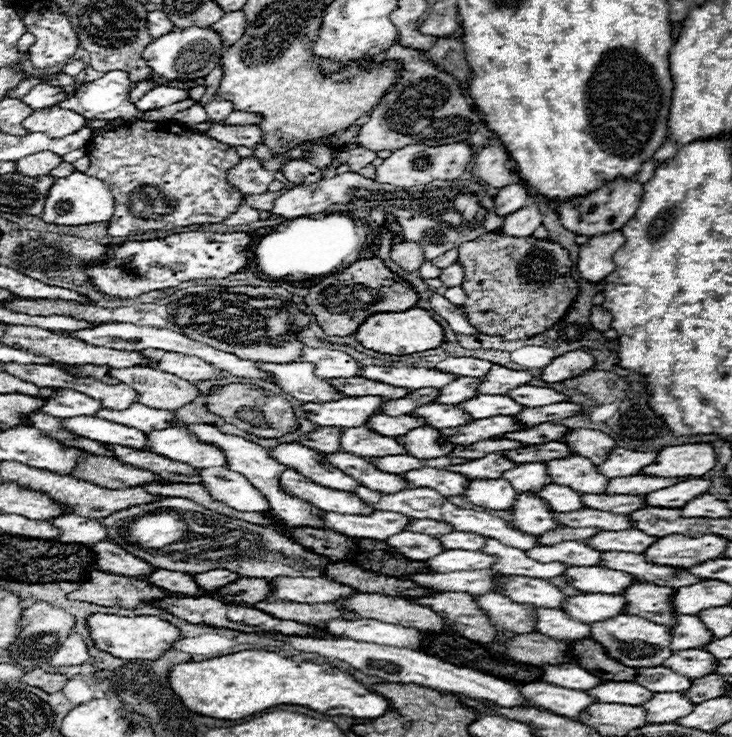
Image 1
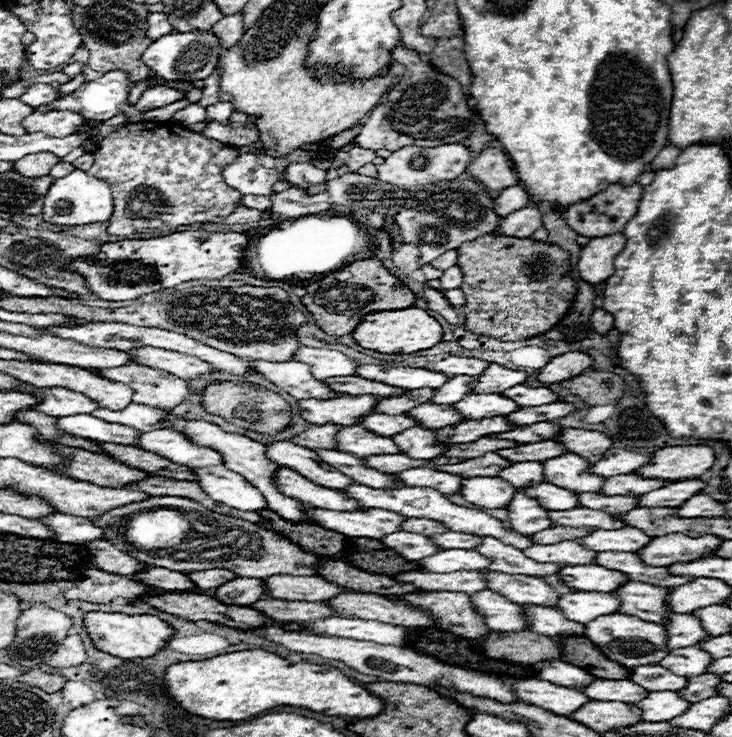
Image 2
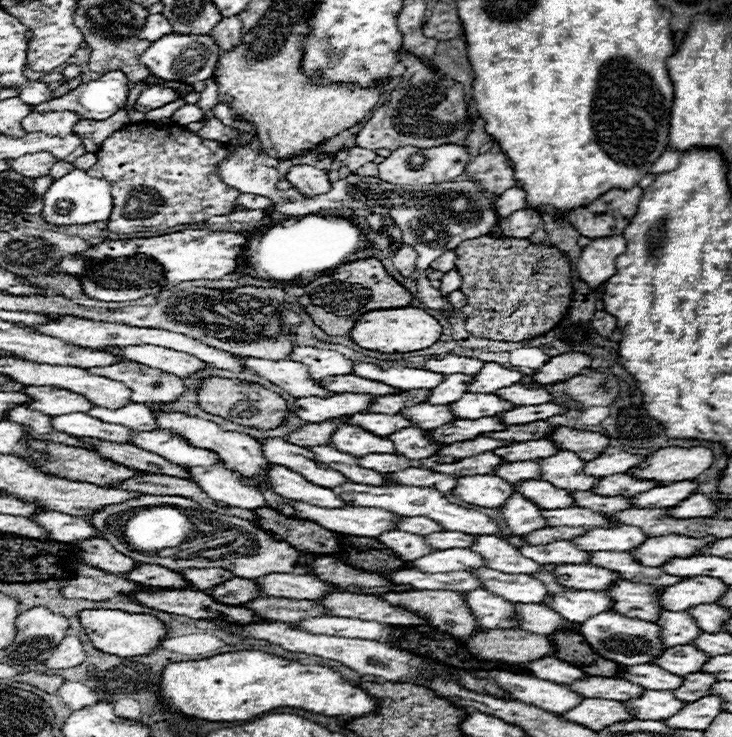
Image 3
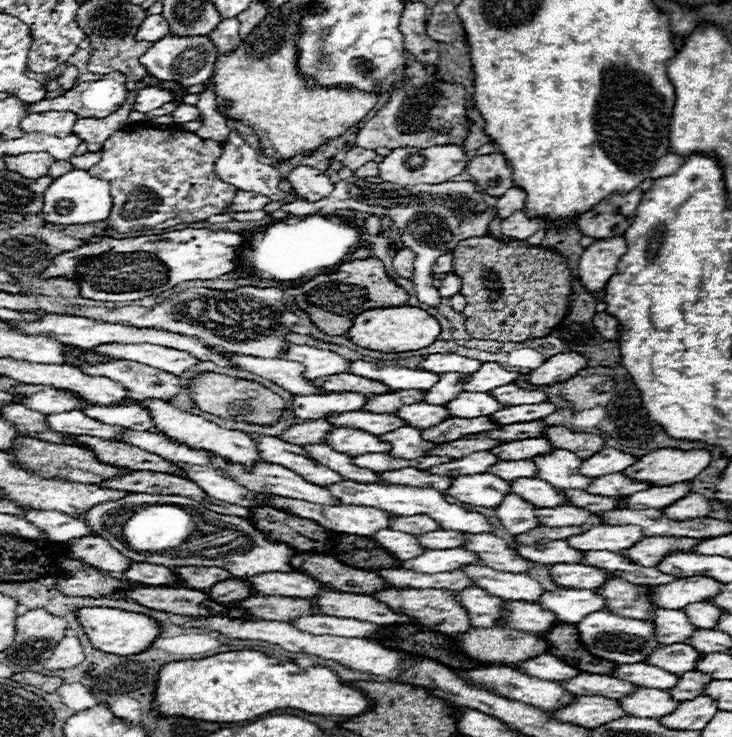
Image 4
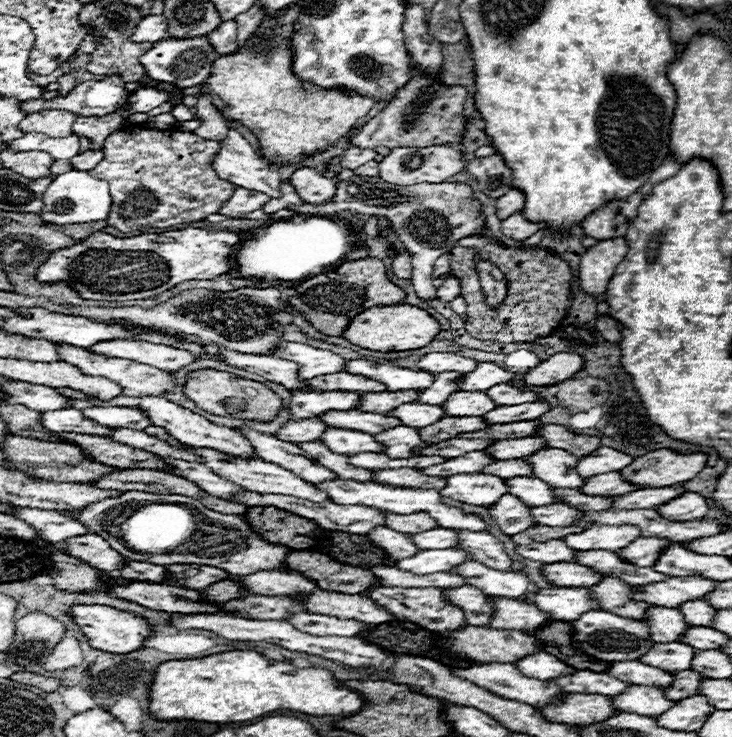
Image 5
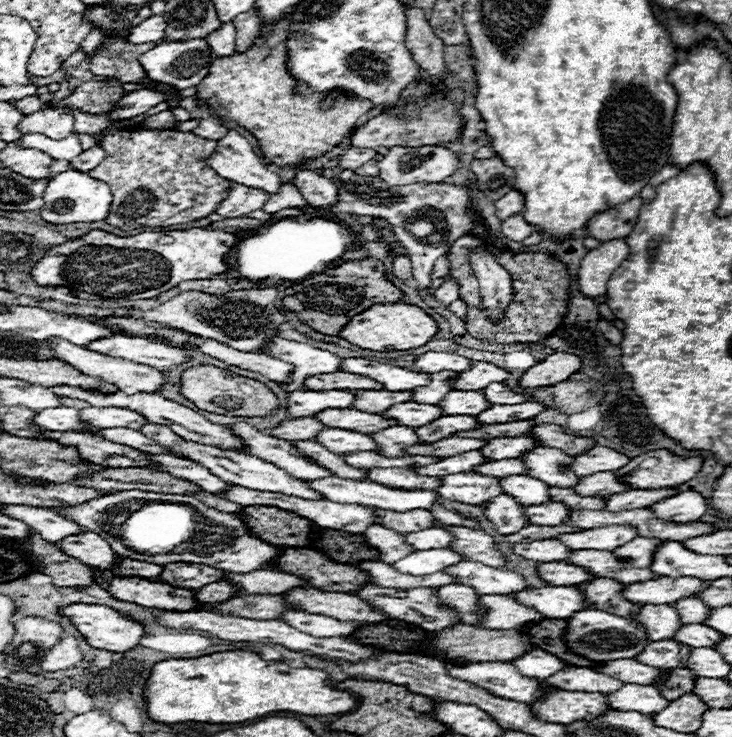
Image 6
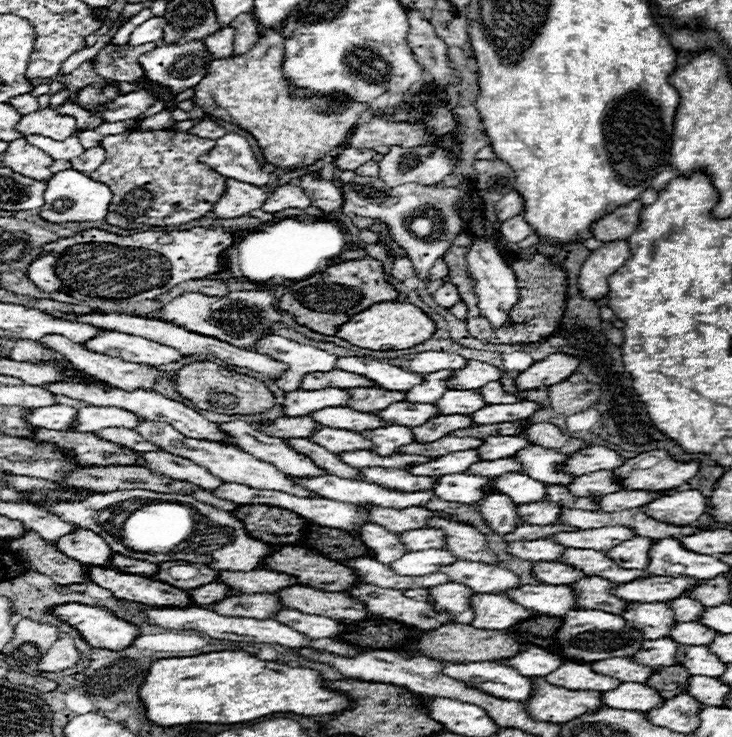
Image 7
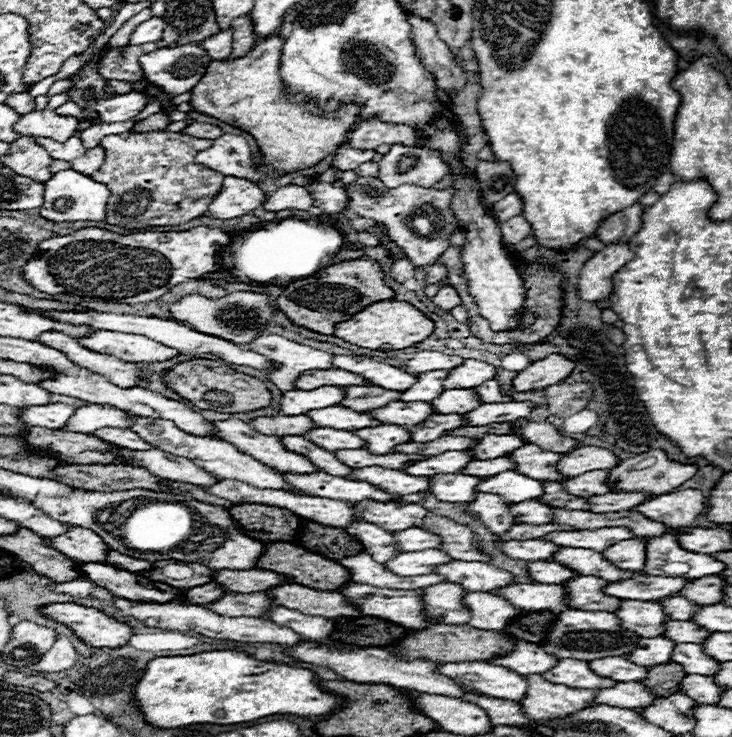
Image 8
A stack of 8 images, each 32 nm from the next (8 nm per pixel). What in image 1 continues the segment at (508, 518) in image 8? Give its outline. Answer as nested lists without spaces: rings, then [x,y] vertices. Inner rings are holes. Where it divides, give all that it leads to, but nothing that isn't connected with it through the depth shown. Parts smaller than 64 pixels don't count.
[[[518,494],[512,514],[514,514],[512,524],[518,530],[524,530],[534,536],[560,526],[554,518],[554,510],[542,498],[538,498],[534,494]]]

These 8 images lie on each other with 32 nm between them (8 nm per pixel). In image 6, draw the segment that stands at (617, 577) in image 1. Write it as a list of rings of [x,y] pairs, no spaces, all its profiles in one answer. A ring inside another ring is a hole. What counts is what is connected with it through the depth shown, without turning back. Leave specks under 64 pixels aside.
[[[546,562],[538,566],[538,576],[554,586],[578,586],[582,582],[592,582],[596,576],[570,562]]]

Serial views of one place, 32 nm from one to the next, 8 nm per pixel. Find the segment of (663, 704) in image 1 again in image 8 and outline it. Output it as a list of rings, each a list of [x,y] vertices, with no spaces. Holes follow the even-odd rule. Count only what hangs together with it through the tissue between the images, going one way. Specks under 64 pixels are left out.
[[[618,682],[614,688],[600,690],[596,696],[596,702],[604,702],[608,706],[624,706],[628,710],[638,710],[650,706],[658,696],[652,694],[644,684],[640,682]]]

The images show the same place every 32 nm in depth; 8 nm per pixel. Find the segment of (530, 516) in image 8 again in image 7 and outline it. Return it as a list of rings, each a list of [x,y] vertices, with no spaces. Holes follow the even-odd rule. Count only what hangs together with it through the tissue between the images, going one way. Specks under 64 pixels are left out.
[[[534,502],[534,504],[520,504],[520,514],[524,514],[526,524],[558,524],[560,522],[562,506],[556,506],[552,502]]]

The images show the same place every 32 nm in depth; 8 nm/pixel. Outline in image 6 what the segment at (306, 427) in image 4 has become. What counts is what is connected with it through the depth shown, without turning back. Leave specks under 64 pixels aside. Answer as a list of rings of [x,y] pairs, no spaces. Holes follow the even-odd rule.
[[[290,418],[290,420],[284,420],[278,428],[274,428],[268,434],[294,442],[294,440],[316,440],[316,436],[322,430],[324,430],[324,424],[316,418]]]

